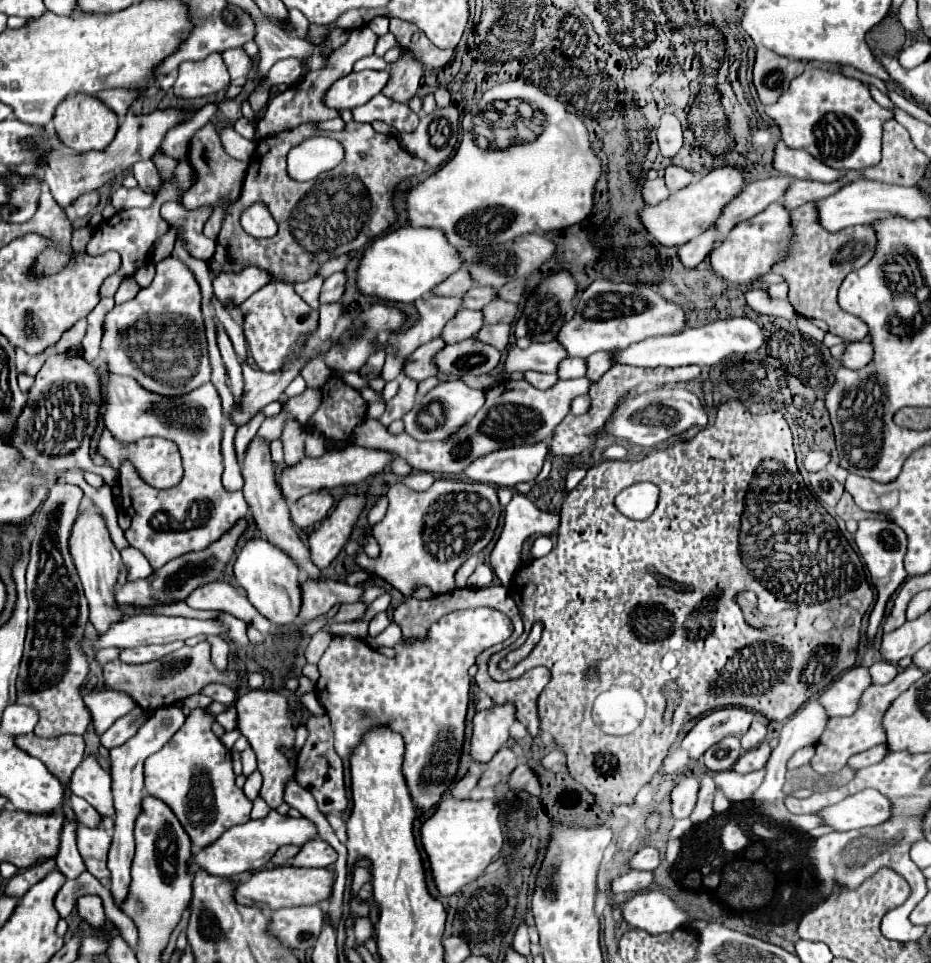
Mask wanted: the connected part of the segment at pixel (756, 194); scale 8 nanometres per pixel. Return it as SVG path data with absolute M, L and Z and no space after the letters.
M777 175L777 177L749 183L743 189L743 193L739 193L737 199L733 199L725 207L725 213L721 213L721 217L717 219L717 229L721 233L721 241L725 239L729 229L733 229L733 225L737 221L745 221L747 217L753 217L753 215L761 213L763 209L767 209L771 203L781 201L785 191L789 189L791 181L793 179L787 175Z

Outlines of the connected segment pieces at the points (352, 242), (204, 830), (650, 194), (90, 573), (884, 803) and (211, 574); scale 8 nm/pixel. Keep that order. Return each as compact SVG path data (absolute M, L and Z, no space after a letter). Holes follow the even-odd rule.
M349 121L349 123L345 123L343 131L319 131L317 123L303 123L303 125L297 125L295 129L287 129L283 133L273 135L273 137L265 137L257 143L257 149L249 161L249 169L247 169L247 177L245 177L245 183L241 189L241 197L229 209L229 213L223 221L223 229L217 237L217 251L207 261L209 271L213 275L219 275L219 273L237 273L237 271L243 271L245 267L259 267L259 269L265 269L275 281L289 281L293 285L301 283L301 281L309 281L311 277L317 275L319 267L325 261L339 257L343 253L365 249L365 245L369 245L373 239L381 237L381 233L385 233L391 225L395 225L397 211L393 207L393 193L397 191L397 187L403 181L421 175L423 167L425 167L425 161L407 153L399 145L397 137L377 133L369 123ZM313 135L327 135L327 137L337 139L345 147L345 159L333 171L319 175L315 181L297 183L287 175L287 153L297 143L301 143L303 139L313 137ZM255 203L267 205L269 213L277 221L279 231L275 237L255 239L241 229L241 223L239 223L241 213Z
M207 707L193 709L169 745L145 761L145 791L171 807L197 849L215 843L233 825L247 823L251 813L251 801L235 785L231 751L211 731L213 723L215 715Z
M657 177L653 181L645 181L645 185L641 187L641 195L647 203L661 203L663 199L669 197L669 189L667 189L663 177Z
M89 505L75 521L73 533L69 537L69 551L71 557L75 561L77 573L81 577L83 589L85 589L85 597L89 601L89 621L93 623L95 631L101 635L105 633L113 623L123 621L123 617L127 615L119 603L115 601L115 591L117 591L117 577L119 577L119 569L121 569L121 555L115 549L115 545L111 543L107 525L103 515L97 511L97 507Z
M865 789L843 799L837 805L823 809L819 815L837 831L863 829L889 821L889 817L893 815L893 803L879 791Z
M247 517L239 519L231 527L231 531L227 531L225 535L221 535L207 549L191 551L191 553L185 553L181 557L175 557L173 561L165 563L161 569L153 571L147 579L137 579L133 583L123 585L117 591L117 601L121 605L131 605L133 609L149 609L149 607L155 607L155 605L167 605L167 603L185 601L197 587L223 579L225 567L231 561L231 557L235 553L235 547L237 547L237 541L239 541L239 537L243 535L245 529L247 529Z

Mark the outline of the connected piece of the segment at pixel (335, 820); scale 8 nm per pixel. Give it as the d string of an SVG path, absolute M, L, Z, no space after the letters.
M327 815L327 821L331 823L331 827L333 827L333 831L337 833L339 841L345 843L345 841L347 841L347 827L345 827L343 817L341 817L341 815Z

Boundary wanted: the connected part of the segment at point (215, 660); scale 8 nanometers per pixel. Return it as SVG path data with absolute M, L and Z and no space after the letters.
M208 636L206 641L211 645L211 661L219 670L228 667L230 645L222 637Z

